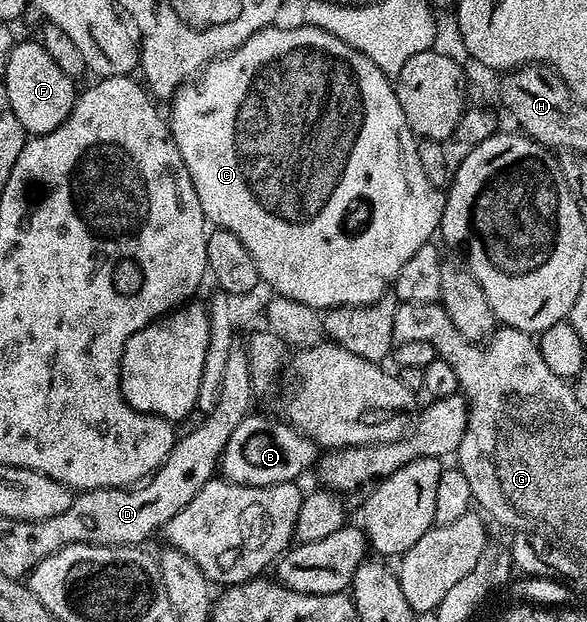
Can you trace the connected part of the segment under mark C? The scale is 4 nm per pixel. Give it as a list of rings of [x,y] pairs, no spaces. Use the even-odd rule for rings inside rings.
[[[270,26],[262,30],[262,32],[256,32],[254,36],[247,38],[247,42],[239,45],[234,52],[230,52],[212,61],[204,69],[203,75],[200,77],[200,79],[202,78],[201,84],[193,85],[192,82],[186,82],[173,93],[171,97],[173,109],[167,112],[169,128],[173,132],[173,141],[175,142],[175,146],[179,146],[179,154],[191,174],[191,182],[195,186],[195,194],[199,194],[199,206],[203,206],[203,214],[205,215],[206,221],[210,225],[235,234],[243,242],[243,246],[247,246],[251,258],[255,258],[258,277],[276,295],[286,296],[295,302],[306,304],[318,310],[370,304],[378,300],[379,297],[386,295],[387,282],[393,281],[399,274],[399,270],[403,270],[403,264],[407,262],[407,258],[411,258],[411,254],[415,254],[415,250],[419,250],[419,246],[430,243],[438,235],[441,226],[441,215],[445,209],[445,196],[443,195],[442,189],[433,188],[431,182],[427,182],[427,174],[423,174],[423,166],[419,166],[419,154],[417,153],[418,137],[414,136],[413,131],[407,126],[407,118],[403,118],[403,106],[399,106],[397,90],[391,83],[390,77],[385,76],[383,70],[379,70],[379,66],[375,66],[375,62],[371,62],[371,58],[359,54],[359,50],[347,46],[347,42],[339,42],[339,38],[327,34],[327,30],[319,30],[318,28],[308,26],[300,26],[301,28],[277,27]]]

